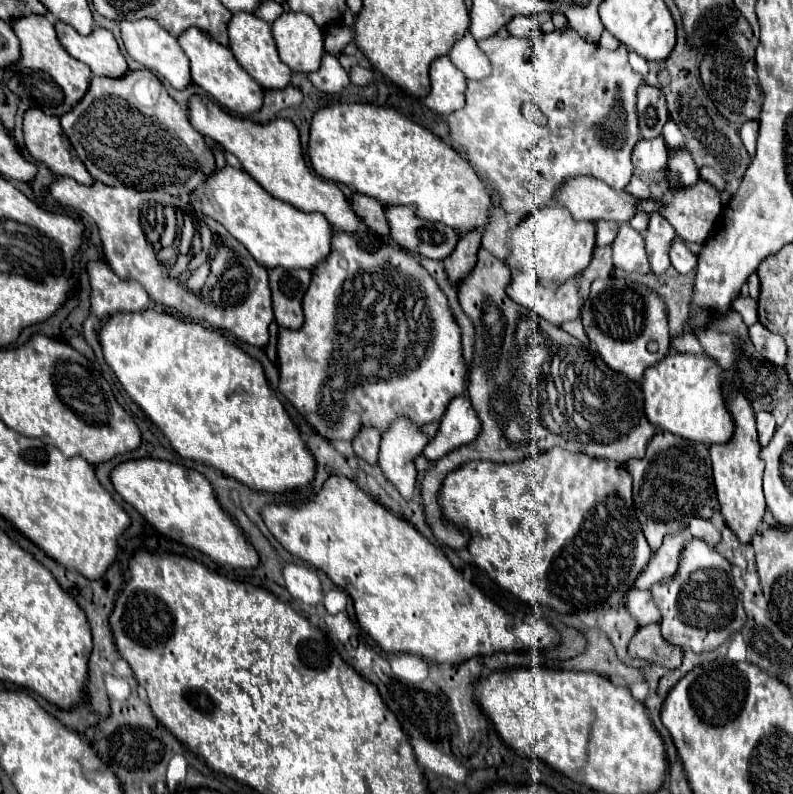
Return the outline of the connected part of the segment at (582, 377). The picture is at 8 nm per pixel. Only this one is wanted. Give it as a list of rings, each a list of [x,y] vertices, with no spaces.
[[[480,249],[476,267],[458,285],[460,305],[476,327],[468,397],[482,421],[482,435],[478,435],[470,447],[454,449],[438,459],[422,481],[426,523],[436,541],[454,551],[468,545],[468,535],[444,527],[436,505],[440,485],[450,471],[468,461],[522,461],[524,457],[550,451],[552,447],[624,463],[632,457],[640,459],[646,451],[646,443],[656,433],[642,411],[640,383],[612,371],[594,349],[582,345],[564,329],[512,303],[504,291],[508,281],[508,265],[490,251]]]

